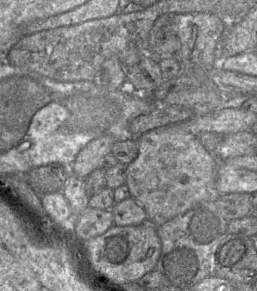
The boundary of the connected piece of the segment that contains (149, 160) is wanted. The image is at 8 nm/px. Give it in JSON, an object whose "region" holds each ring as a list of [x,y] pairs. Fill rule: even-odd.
{"region":[[[166,126],[146,132],[136,140],[138,155],[126,166],[126,186],[130,196],[143,207],[148,221],[156,228],[200,203],[217,201],[220,195],[215,186],[218,159],[206,150],[196,135],[176,126]]]}

